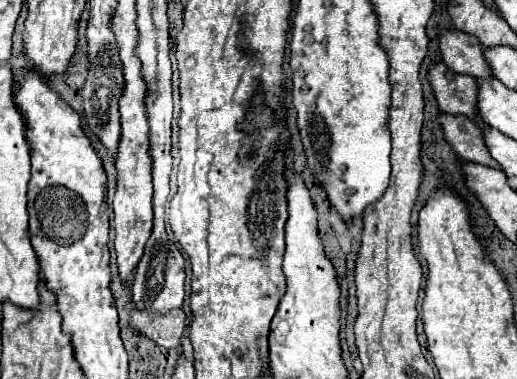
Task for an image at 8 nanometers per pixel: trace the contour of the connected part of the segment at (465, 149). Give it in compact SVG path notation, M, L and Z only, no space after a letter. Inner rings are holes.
M443 113L439 117L439 121L445 131L447 143L455 149L455 153L461 159L473 161L473 163L479 163L485 167L501 169L497 165L497 161L491 157L491 153L483 141L483 133L477 129L477 125L473 125L473 121L469 121L467 117L451 117L447 113Z

